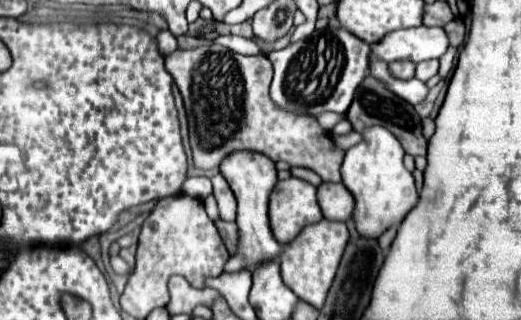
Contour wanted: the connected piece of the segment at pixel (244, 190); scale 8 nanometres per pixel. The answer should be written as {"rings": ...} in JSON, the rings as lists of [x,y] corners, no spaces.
{"rings":[[[235,151],[231,157],[223,159],[223,163],[219,165],[219,171],[235,193],[237,227],[239,227],[239,253],[225,263],[223,271],[233,273],[233,271],[239,271],[245,267],[251,269],[263,261],[275,259],[281,251],[281,243],[275,241],[271,227],[269,227],[269,219],[267,219],[267,199],[269,199],[271,189],[277,183],[275,163],[257,151]]]}

